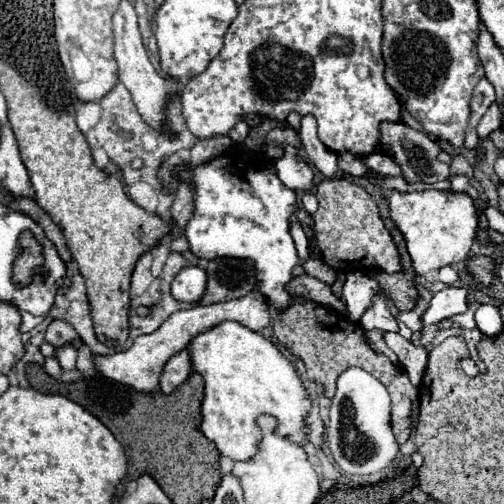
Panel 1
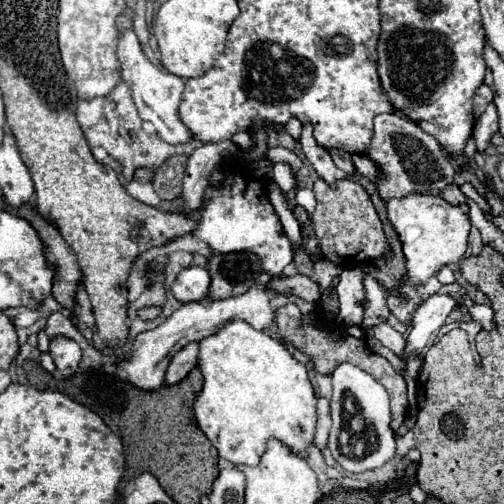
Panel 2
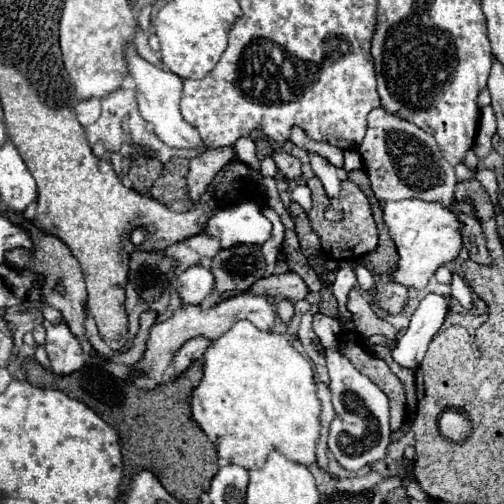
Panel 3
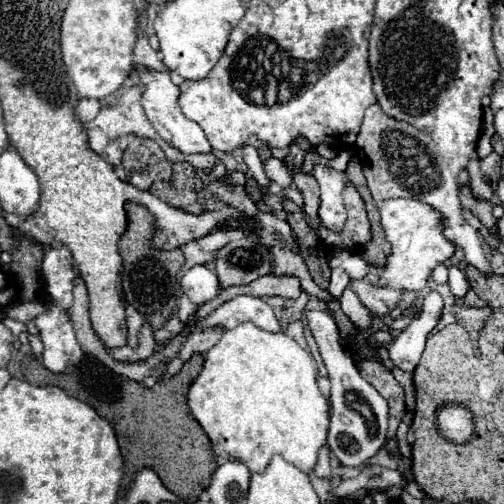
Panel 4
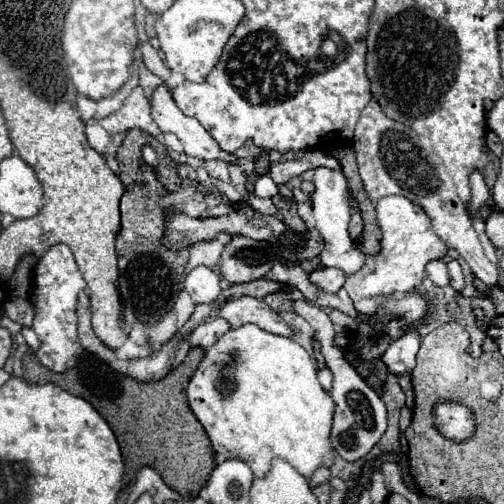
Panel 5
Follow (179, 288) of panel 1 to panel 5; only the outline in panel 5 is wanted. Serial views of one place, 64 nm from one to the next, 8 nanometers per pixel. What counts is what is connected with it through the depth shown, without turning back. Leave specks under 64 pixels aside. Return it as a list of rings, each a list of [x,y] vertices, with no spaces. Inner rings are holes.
[[[196,266],[184,278],[184,290],[190,294],[194,304],[210,304],[220,294],[220,276],[208,266]]]

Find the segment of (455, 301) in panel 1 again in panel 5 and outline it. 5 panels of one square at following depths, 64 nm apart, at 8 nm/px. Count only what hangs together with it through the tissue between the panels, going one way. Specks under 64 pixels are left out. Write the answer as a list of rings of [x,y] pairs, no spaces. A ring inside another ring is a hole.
[[[418,324],[412,326],[406,334],[402,334],[396,342],[388,346],[382,360],[388,366],[390,374],[410,374],[416,366],[416,354],[420,350],[422,336],[418,332]]]

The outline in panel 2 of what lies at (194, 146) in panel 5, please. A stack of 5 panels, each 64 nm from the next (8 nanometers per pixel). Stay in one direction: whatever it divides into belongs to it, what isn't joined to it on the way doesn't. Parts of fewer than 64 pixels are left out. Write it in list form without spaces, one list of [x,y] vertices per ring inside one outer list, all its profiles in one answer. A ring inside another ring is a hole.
[[[126,8],[118,18],[116,18],[116,26],[120,32],[118,38],[118,60],[120,60],[120,68],[122,68],[122,80],[130,86],[132,96],[134,96],[134,104],[138,108],[138,114],[144,122],[150,122],[156,130],[156,134],[168,142],[168,144],[182,144],[188,142],[192,138],[190,130],[182,124],[180,116],[178,116],[178,104],[180,104],[180,96],[184,92],[184,80],[180,76],[174,76],[170,72],[162,72],[158,70],[142,52],[142,46],[138,42],[138,36],[134,32],[134,12],[132,8]]]

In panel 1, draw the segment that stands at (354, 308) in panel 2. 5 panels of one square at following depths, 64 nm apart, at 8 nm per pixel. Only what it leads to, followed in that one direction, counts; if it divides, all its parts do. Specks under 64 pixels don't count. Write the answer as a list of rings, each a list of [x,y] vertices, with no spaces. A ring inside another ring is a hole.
[[[360,270],[348,272],[344,292],[342,292],[342,300],[348,306],[348,318],[352,322],[358,322],[362,314],[372,306],[376,294],[382,294],[378,280],[362,274]]]

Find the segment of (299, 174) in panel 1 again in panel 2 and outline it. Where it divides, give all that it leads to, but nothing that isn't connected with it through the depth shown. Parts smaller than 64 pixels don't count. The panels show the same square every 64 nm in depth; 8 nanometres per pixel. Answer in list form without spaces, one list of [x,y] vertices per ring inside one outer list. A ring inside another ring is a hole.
[[[286,162],[274,164],[274,176],[272,176],[272,178],[276,180],[276,184],[280,186],[282,192],[296,190],[296,186],[298,186],[298,180],[296,180],[296,174],[294,174],[292,166],[286,164]]]

